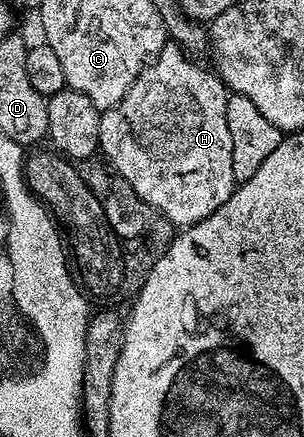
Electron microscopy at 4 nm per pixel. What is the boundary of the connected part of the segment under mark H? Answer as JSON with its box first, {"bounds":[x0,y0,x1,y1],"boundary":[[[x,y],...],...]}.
{"bounds":[99,42,236,226],"boundary":[[[168,42],[140,72],[125,98],[99,117],[99,149],[109,158],[119,176],[125,178],[127,185],[172,226],[190,226],[209,218],[213,210],[229,202],[236,190],[233,138],[229,138],[229,122],[225,122],[228,95],[227,85],[214,71],[206,72],[178,44]]]}

